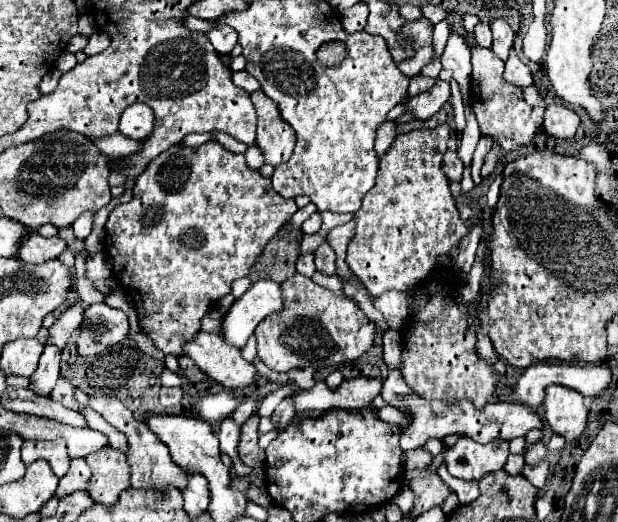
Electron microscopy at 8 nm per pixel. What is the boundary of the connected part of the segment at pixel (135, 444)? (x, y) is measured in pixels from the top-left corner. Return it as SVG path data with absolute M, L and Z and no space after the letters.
M101 396L101 398L89 398L89 404L95 412L99 412L111 426L115 426L119 432L123 432L129 440L129 452L127 452L127 462L131 466L131 486L139 490L161 490L165 492L169 486L177 488L179 492L185 490L187 486L187 474L173 464L169 450L163 446L163 442L149 430L149 426L143 420L137 420L123 402L111 396Z

